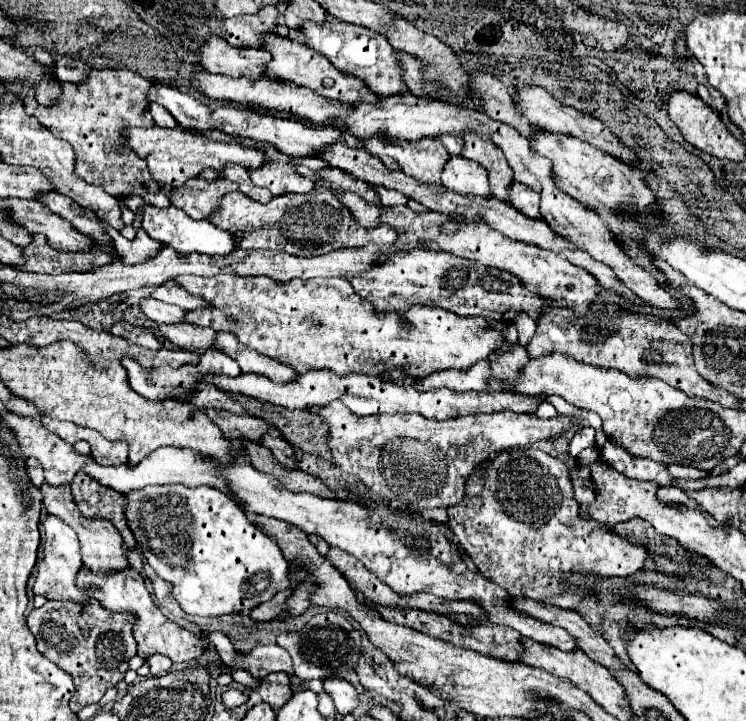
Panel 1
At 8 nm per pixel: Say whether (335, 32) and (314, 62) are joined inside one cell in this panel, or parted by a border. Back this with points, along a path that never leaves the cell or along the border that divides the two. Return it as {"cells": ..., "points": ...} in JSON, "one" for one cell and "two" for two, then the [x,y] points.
{"cells":"two","points":[[307,45],[324,55],[338,71],[345,73],[347,76],[354,76],[355,80],[360,80],[377,97]]}

